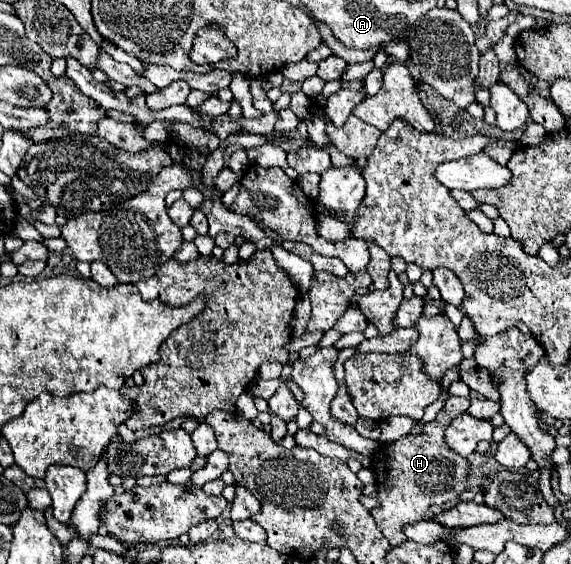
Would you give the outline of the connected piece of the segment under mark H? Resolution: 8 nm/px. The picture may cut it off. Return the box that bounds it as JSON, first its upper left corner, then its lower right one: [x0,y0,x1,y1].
[370,396,468,546]

